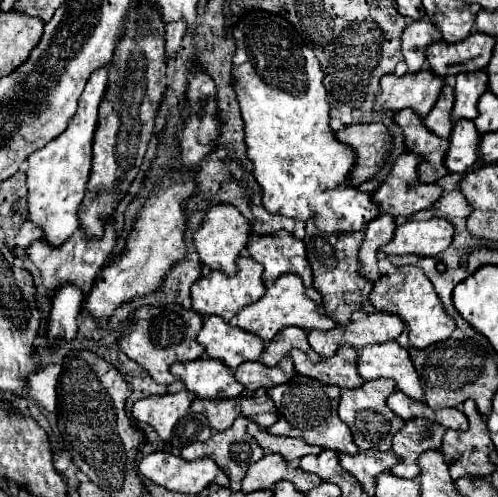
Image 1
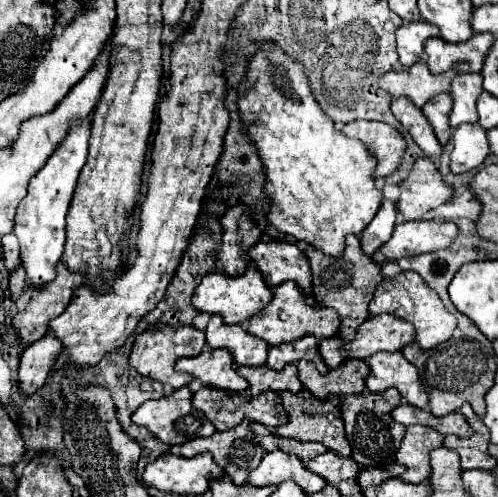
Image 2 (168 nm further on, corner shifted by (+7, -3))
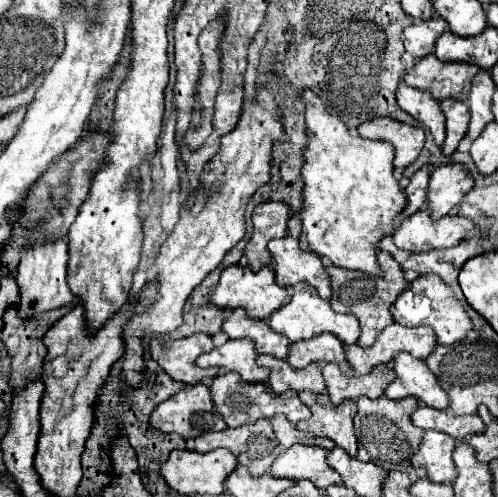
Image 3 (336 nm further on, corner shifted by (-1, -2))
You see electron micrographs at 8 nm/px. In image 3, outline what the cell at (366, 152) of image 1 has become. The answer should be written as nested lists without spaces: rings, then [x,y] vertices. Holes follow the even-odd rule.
[[[374,118],[358,126],[358,132],[362,138],[368,140],[386,140],[396,148],[394,166],[406,168],[412,164],[422,146],[424,146],[424,130],[418,126],[410,126],[392,118]]]

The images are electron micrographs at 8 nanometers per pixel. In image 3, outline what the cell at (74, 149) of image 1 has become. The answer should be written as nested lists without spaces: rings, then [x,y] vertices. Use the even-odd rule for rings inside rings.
[[[66,240],[48,242],[48,244],[36,246],[30,252],[26,252],[26,256],[22,258],[22,262],[18,266],[18,274],[16,274],[16,282],[20,286],[18,312],[22,318],[34,316],[38,312],[58,310],[58,308],[74,302],[74,294],[70,292],[70,288],[66,284],[66,264],[68,264]]]

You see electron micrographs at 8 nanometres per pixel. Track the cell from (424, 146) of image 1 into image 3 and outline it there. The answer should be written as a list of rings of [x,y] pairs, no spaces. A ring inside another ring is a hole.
[[[400,80],[398,90],[396,90],[398,106],[406,110],[412,118],[420,120],[424,126],[430,128],[434,140],[438,146],[444,142],[444,112],[440,108],[440,102],[424,90],[412,88]]]

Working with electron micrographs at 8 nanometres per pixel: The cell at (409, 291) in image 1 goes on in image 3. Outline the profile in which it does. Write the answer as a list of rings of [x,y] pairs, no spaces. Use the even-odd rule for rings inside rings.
[[[422,274],[414,282],[410,282],[408,288],[392,304],[392,316],[402,326],[434,328],[434,332],[438,336],[438,344],[454,344],[472,330],[470,316],[466,314],[466,310],[454,296],[452,288],[448,288],[448,284],[444,284],[444,280],[440,280],[440,276],[436,276],[436,274]]]

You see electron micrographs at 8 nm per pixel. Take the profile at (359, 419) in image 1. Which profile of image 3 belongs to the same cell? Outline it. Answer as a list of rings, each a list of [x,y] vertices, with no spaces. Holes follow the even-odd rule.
[[[380,396],[376,400],[372,398],[358,398],[358,414],[354,416],[354,428],[358,436],[358,460],[360,462],[372,462],[382,466],[384,470],[406,470],[410,466],[412,456],[418,452],[420,440],[424,438],[424,430],[416,428],[410,422],[410,414],[418,408],[418,400],[408,396],[402,400],[390,400],[386,396]]]

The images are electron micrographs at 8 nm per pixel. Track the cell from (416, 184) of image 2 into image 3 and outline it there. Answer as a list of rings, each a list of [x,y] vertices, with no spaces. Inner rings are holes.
[[[462,164],[438,166],[430,174],[428,186],[428,206],[432,210],[432,220],[440,220],[450,214],[450,210],[462,202],[462,198],[472,190],[474,178]]]

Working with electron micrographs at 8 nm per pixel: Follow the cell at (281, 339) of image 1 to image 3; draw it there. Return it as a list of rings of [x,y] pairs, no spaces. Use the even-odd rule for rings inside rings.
[[[320,334],[310,340],[294,342],[286,362],[294,368],[306,368],[312,362],[334,362],[346,376],[354,374],[344,356],[344,342],[332,334]]]

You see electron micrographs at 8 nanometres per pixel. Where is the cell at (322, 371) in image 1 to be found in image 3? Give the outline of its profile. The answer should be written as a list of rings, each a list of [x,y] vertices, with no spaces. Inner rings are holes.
[[[324,364],[322,368],[326,388],[332,404],[340,404],[344,400],[356,400],[360,396],[380,398],[384,388],[396,378],[390,366],[380,364],[368,376],[344,376],[336,364]]]

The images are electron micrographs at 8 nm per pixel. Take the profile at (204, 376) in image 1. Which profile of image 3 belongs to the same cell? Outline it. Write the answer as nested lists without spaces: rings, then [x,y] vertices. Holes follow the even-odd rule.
[[[240,338],[240,340],[228,340],[226,344],[214,348],[208,354],[202,354],[196,364],[200,368],[210,368],[216,366],[222,372],[238,372],[242,376],[242,380],[246,382],[268,382],[268,368],[258,366],[256,364],[256,348],[252,344],[252,340],[248,338]]]

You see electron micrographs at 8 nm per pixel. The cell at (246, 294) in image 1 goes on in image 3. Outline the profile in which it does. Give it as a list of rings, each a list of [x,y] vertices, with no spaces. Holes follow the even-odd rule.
[[[238,264],[228,266],[222,272],[220,282],[212,292],[212,304],[218,302],[216,306],[224,310],[244,308],[250,318],[268,318],[276,308],[282,308],[284,304],[288,304],[290,298],[292,294],[288,292],[288,288],[282,288],[274,282],[274,270],[270,266],[264,266],[260,272],[252,272],[248,266],[238,266]],[[220,302],[234,302],[234,304],[220,304]]]

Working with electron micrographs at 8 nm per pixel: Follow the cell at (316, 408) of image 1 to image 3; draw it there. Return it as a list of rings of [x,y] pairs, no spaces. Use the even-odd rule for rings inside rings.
[[[300,392],[300,400],[312,410],[312,418],[298,422],[296,428],[326,436],[334,440],[340,448],[344,448],[350,456],[356,456],[358,442],[352,426],[352,418],[356,416],[356,404],[352,400],[346,400],[340,406],[334,406],[324,392]]]

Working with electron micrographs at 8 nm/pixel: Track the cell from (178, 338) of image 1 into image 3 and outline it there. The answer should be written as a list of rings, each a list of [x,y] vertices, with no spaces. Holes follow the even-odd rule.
[[[194,334],[182,340],[152,340],[150,354],[152,358],[168,372],[170,378],[180,380],[184,384],[198,384],[218,376],[216,368],[202,370],[196,366],[196,358],[204,352],[210,352],[212,338],[208,334]]]

